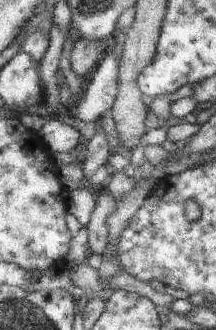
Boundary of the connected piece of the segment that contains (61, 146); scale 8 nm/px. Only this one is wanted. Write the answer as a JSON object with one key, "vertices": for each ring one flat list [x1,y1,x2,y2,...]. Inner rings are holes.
{"vertices":[[48,116,46,123,39,133,46,140,52,153,71,153,72,149,81,141,82,135,71,125,59,121,57,117]]}

